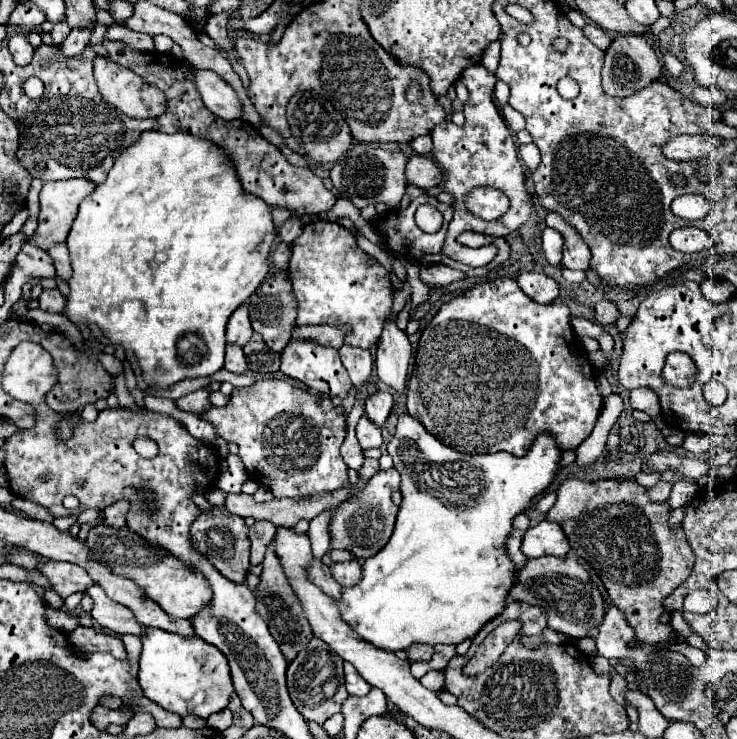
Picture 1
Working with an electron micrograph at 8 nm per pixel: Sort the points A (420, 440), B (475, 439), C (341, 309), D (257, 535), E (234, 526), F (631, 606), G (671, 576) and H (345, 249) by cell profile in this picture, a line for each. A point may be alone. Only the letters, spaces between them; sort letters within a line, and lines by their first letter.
A
B
C H
D
E
F G

